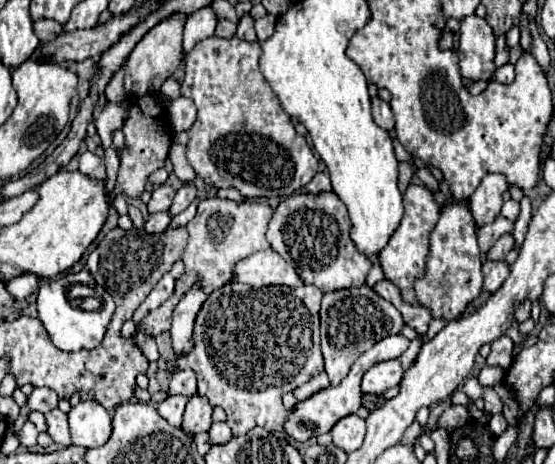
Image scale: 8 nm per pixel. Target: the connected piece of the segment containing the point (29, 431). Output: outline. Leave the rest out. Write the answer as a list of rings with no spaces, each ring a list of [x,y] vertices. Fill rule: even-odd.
[[[26,421],[26,425],[20,429],[20,445],[22,447],[34,447],[36,445],[36,437],[38,437],[36,427],[30,421]]]

